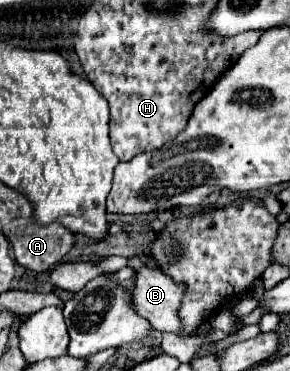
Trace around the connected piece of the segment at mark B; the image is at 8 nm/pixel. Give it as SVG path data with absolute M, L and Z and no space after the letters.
M131 258L129 266L133 266L137 270L137 284L133 288L133 302L135 302L137 312L141 312L141 316L145 316L153 324L153 328L157 328L159 332L171 332L171 334L183 338L185 326L181 322L179 308L181 308L181 302L185 296L185 284L175 282L161 270L151 270L151 268L143 266L139 258Z

